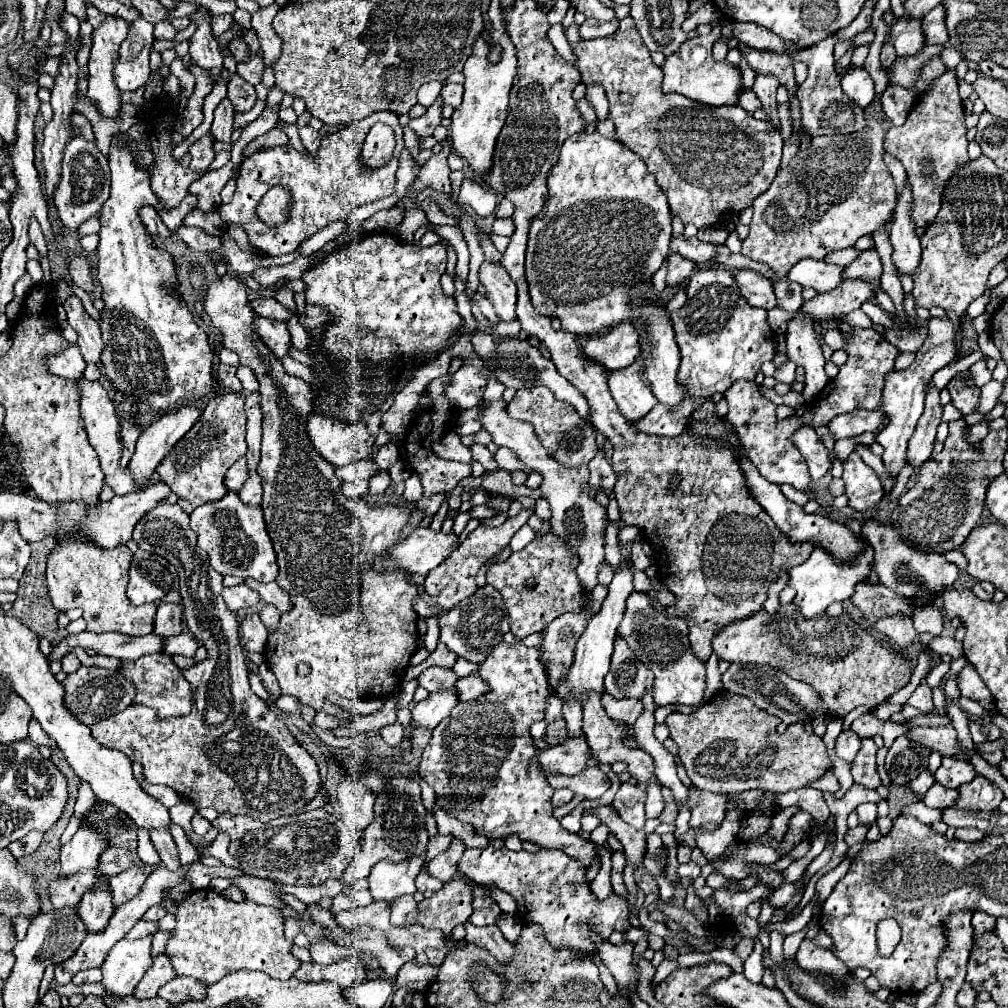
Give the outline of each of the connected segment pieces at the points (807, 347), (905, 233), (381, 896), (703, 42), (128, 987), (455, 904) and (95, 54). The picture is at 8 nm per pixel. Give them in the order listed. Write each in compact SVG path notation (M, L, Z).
M801 311L789 321L787 327L787 357L805 369L805 403L813 403L817 395L827 385L829 377L825 375L825 359L821 353L821 345L813 327L813 321L803 317Z
M909 183L897 195L897 207L893 213L893 227L889 231L889 239L893 245L893 263L901 273L911 275L917 269L921 259L919 239L915 235L915 223L911 219L913 195Z
M413 855L401 863L379 861L369 875L369 891L373 899L393 903L397 895L415 893L415 877L425 863L425 855Z
M715 27L705 37L687 39L679 53L669 55L663 65L663 91L665 93L679 93L691 101L709 105L709 107L723 107L723 105L737 105L741 91L745 91L741 81L741 71L737 67L731 67L725 59L715 61L711 55L713 43L721 37L721 29Z
M141 937L135 941L121 939L109 951L105 963L101 965L103 971L103 985L107 991L125 997L131 995L137 983L143 979L145 971L151 967L151 941L153 937Z
M461 879L445 883L441 891L419 903L417 923L425 929L439 929L451 935L451 931L471 915L471 891L473 885Z
M107 15L99 29L93 31L93 47L89 59L89 91L87 97L97 105L99 115L107 119L115 119L121 113L121 91L113 83L113 67L119 61L119 45L127 37L127 21L115 15Z

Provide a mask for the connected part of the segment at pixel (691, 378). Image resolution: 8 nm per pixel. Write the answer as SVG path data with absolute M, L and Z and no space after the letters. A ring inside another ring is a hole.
M699 269L691 275L687 283L687 301L679 311L671 313L671 323L675 329L675 339L681 351L681 365L677 373L677 381L687 385L687 399L677 407L667 407L663 403L657 403L653 411L649 411L641 421L633 423L637 431L655 433L655 435L681 435L683 429L689 423L689 417L693 411L701 407L703 401L707 401L715 391L725 391L729 383L735 383L737 379L753 381L759 373L761 365L765 361L771 361L775 357L775 333L771 331L767 323L767 311L751 307L745 297L735 287L735 279L731 271L725 269Z

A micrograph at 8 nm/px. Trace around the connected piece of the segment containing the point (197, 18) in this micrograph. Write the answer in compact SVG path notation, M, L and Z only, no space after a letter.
M201 9L195 15L191 15L191 21L197 23L197 31L191 37L191 47L189 47L189 55L193 59L195 65L199 65L201 69L205 69L209 73L209 77L213 79L213 85L221 79L221 71L223 71L223 55L219 51L219 45L215 41L215 37L211 35L211 27L209 27L209 11Z

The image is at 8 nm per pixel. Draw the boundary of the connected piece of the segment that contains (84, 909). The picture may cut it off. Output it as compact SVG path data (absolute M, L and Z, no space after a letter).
M99 875L99 885L95 889L89 889L83 893L77 911L83 919L83 923L89 927L89 933L101 931L105 923L109 923L109 915L113 915L113 903L111 903L111 887L105 877Z

